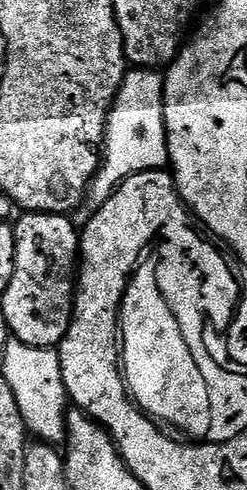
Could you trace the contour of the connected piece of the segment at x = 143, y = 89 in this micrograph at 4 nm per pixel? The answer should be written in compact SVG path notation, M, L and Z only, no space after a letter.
M131 70L124 76L123 85L115 96L114 104L111 105L111 113L107 115L107 139L103 141L99 170L95 174L95 179L91 181L91 187L88 188L81 207L73 216L76 225L86 225L94 212L115 193L116 188L125 183L133 174L157 172L168 167L163 81L164 77L155 70Z

